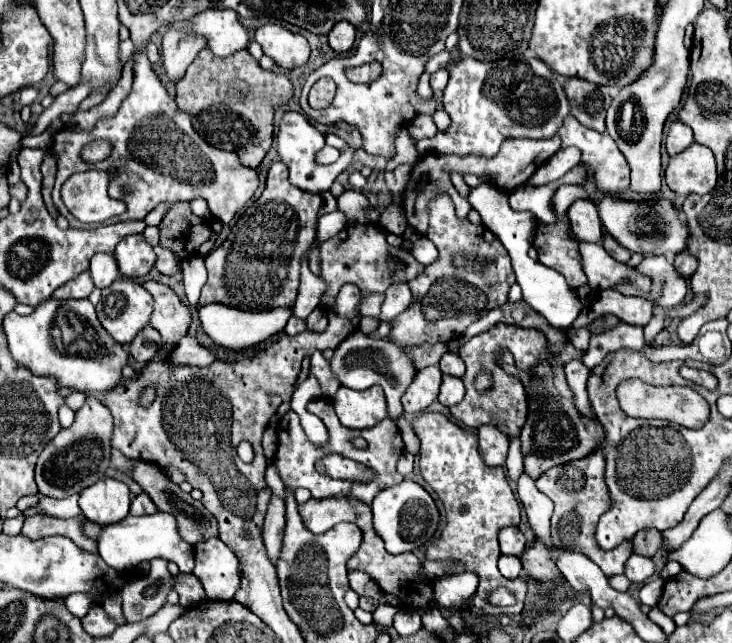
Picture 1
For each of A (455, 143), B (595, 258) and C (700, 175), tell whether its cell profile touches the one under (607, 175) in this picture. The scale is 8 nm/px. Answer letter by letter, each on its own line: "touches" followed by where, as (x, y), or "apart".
A: touches (562, 123)
B: apart
C: apart

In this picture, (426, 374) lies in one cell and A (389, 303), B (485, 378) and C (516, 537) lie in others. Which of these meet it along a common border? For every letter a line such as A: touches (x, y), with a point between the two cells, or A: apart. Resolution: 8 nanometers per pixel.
A: apart
B: apart
C: apart

